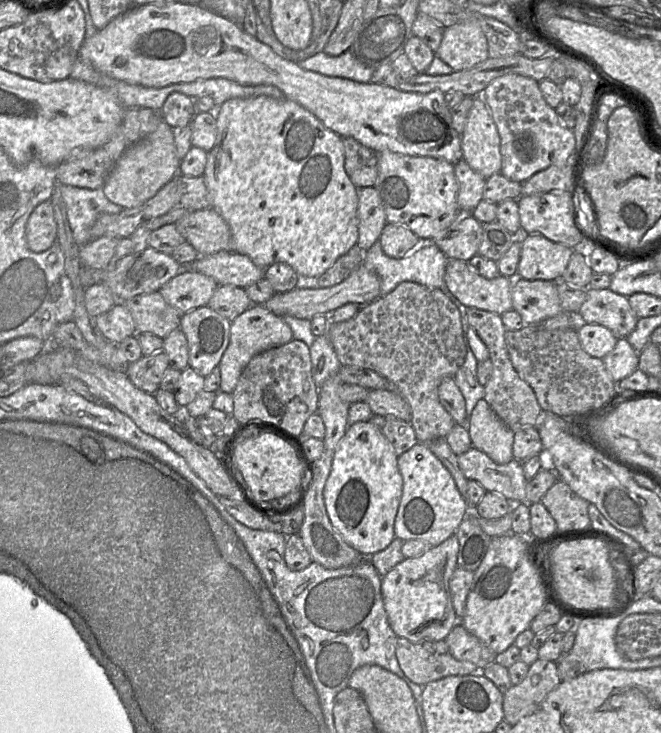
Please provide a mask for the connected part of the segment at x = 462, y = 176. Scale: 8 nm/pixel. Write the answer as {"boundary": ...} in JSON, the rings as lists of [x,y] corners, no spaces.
{"boundary":[[[463,159],[454,164],[454,173],[458,182],[458,208],[463,214],[471,214],[477,204],[484,199],[483,189],[486,179]]]}

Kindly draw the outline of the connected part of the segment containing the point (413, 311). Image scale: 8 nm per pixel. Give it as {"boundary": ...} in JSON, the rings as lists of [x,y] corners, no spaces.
{"boundary":[[[404,281],[383,297],[361,308],[354,317],[343,322],[330,322],[327,335],[342,366],[371,369],[386,378],[410,406],[410,423],[418,443],[445,439],[455,422],[441,405],[438,387],[446,377],[453,377],[466,356],[461,316],[457,306],[439,289]]]}

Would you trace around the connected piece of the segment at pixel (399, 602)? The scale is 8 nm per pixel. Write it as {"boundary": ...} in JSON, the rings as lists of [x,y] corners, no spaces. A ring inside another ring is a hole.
{"boundary":[[[455,534],[418,557],[405,558],[381,579],[381,593],[390,627],[413,643],[445,640],[458,623],[449,581],[457,568],[459,541]]]}

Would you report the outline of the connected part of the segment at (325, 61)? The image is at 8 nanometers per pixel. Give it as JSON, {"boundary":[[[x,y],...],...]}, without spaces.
{"boundary":[[[350,50],[335,57],[321,52],[298,64],[307,71],[358,83],[369,83],[375,70],[358,61]]]}

